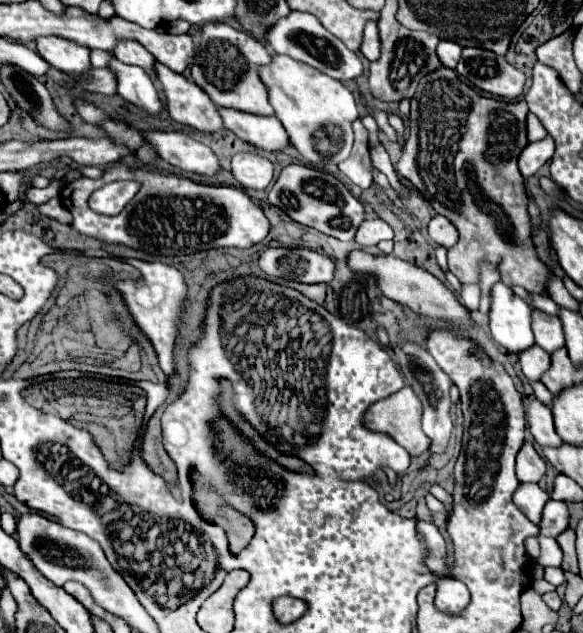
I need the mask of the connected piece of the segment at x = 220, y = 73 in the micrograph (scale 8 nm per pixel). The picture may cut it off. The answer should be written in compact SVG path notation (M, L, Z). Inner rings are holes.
M220 21L206 23L202 27L202 39L210 41L196 53L192 67L192 81L198 87L202 87L218 107L232 107L254 115L274 115L272 105L268 103L266 97L264 83L258 77L258 67L268 65L272 61L270 51L254 37Z

